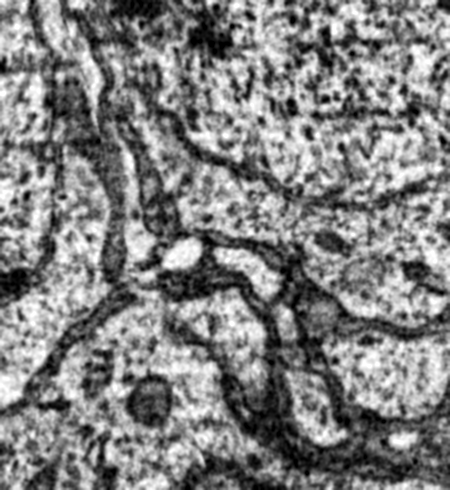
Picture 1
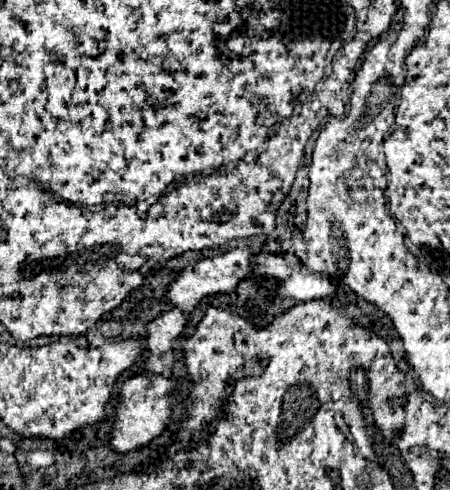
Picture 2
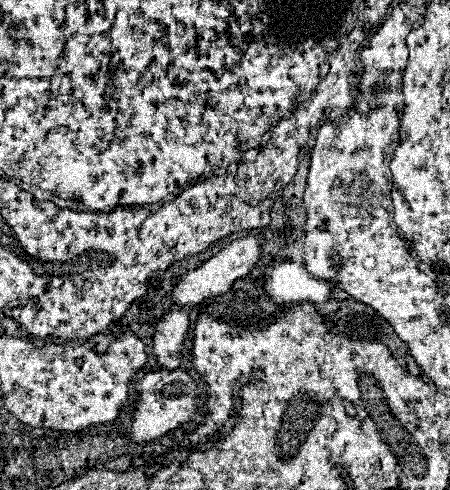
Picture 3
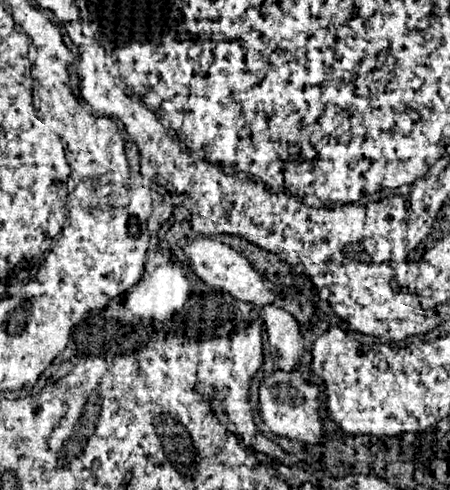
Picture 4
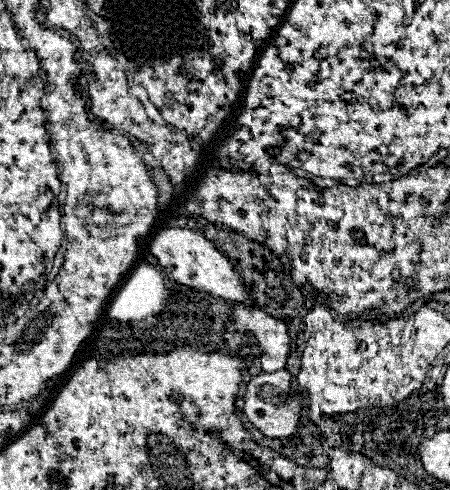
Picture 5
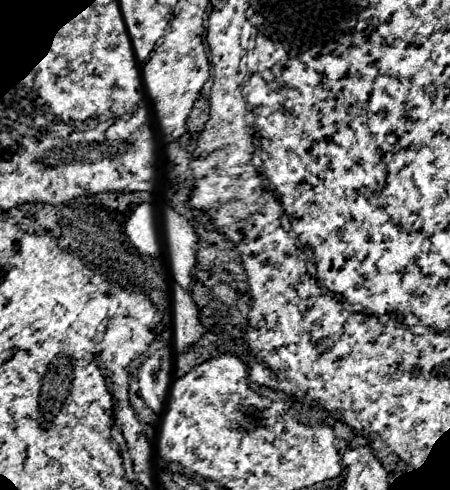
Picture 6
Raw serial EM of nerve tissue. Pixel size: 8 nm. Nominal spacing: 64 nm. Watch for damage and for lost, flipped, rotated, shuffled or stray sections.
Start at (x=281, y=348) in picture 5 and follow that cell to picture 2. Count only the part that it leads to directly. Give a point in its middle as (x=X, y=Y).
(x=162, y=331)

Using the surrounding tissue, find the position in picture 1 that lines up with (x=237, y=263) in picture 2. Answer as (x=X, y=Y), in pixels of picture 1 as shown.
(x=214, y=251)

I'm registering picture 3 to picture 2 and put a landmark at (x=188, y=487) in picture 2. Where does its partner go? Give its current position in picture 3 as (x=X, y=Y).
(x=199, y=483)

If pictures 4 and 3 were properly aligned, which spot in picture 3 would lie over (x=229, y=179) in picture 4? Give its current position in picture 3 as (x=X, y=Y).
(x=216, y=182)

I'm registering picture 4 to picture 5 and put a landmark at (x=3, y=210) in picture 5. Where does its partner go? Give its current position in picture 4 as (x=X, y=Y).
(x=9, y=194)

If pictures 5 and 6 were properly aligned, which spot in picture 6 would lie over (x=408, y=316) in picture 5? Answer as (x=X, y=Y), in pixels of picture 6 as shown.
(x=311, y=434)

